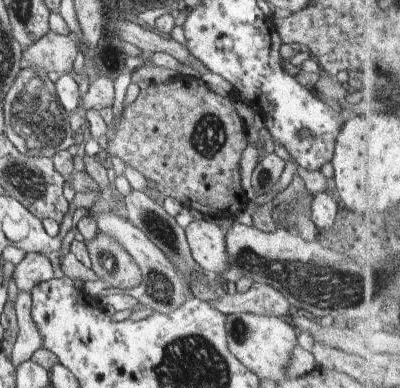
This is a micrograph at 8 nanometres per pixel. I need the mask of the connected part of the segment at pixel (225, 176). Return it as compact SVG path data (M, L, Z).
M179 74L168 84L151 82L124 110L119 126L107 144L106 152L111 157L118 156L125 165L139 170L159 192L179 200L189 210L201 212L204 218L216 221L235 218L245 208L249 199L241 186L239 170L241 154L248 144L247 126L237 114L233 98L216 94L201 78Z

